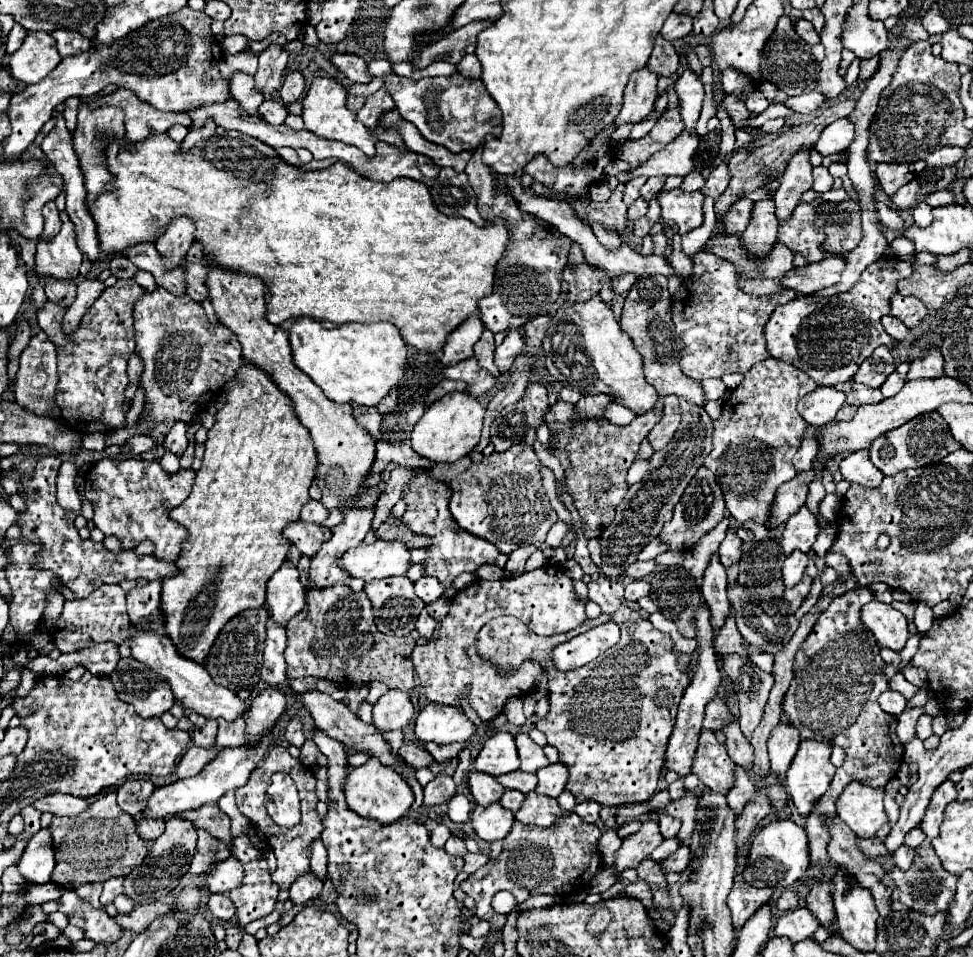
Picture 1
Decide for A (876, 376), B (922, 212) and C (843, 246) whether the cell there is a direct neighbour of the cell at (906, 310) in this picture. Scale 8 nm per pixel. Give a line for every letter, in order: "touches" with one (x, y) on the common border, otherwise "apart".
A: apart
B: apart
C: apart

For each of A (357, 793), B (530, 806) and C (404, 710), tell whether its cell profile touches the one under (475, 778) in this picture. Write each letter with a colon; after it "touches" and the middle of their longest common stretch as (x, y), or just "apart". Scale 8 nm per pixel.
A: apart
B: apart
C: apart

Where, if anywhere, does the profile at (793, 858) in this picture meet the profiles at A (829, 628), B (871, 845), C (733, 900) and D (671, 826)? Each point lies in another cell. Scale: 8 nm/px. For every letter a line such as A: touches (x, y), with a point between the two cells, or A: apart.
A: touches (806, 845)
B: apart
C: touches (754, 886)
D: apart

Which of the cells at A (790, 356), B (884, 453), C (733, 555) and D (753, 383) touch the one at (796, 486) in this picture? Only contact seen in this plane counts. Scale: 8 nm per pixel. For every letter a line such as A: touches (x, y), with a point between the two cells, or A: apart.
A: apart
B: apart
C: apart
D: touches (775, 496)

